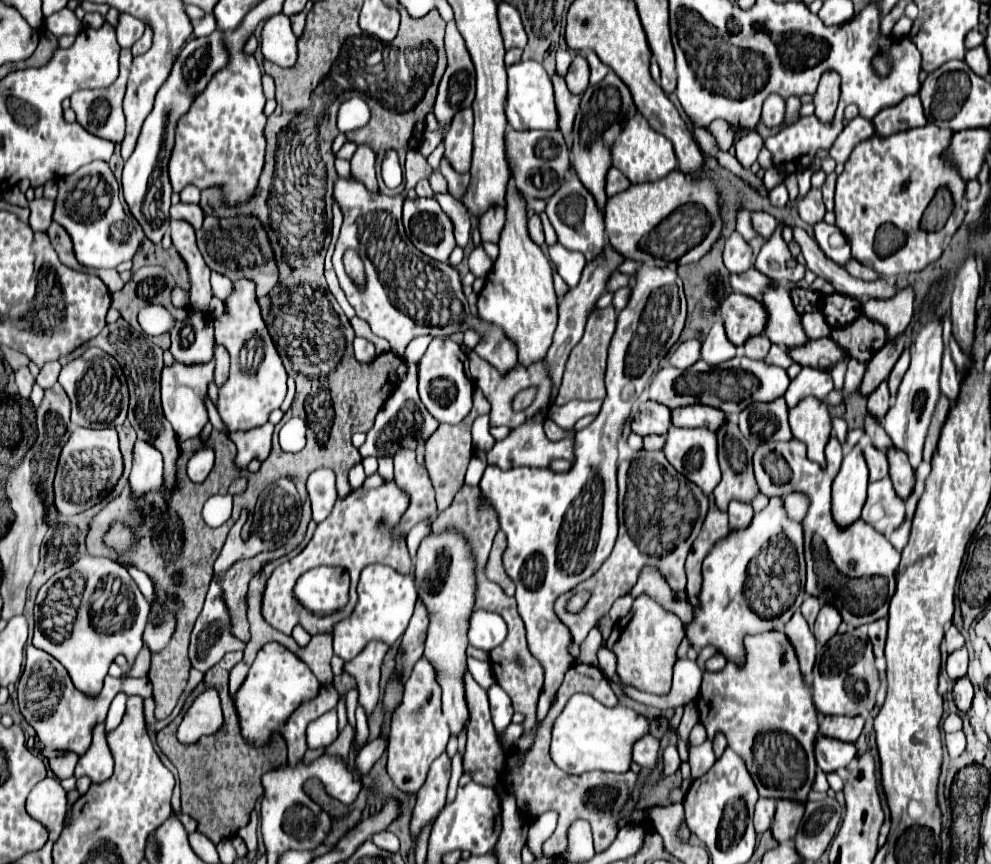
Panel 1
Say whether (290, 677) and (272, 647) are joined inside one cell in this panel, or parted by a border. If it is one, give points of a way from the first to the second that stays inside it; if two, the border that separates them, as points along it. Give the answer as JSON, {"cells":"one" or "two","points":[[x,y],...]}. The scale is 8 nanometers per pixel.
{"cells":"one","points":[[283,667]]}

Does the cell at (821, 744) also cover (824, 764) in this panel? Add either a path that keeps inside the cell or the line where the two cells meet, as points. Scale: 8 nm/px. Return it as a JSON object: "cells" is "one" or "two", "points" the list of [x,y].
{"cells":"one","points":[[819,756]]}

